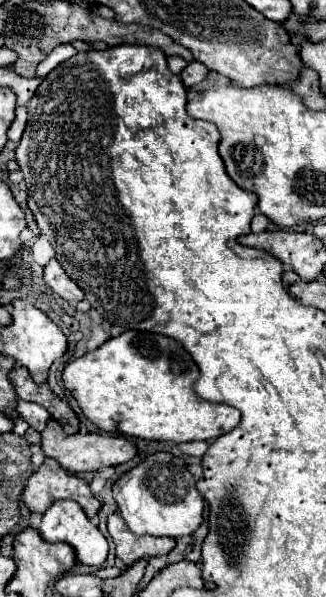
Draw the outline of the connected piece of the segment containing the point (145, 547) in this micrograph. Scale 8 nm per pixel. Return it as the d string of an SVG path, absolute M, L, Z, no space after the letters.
M111 514L107 520L109 534L115 542L115 554L123 560L125 566L131 566L139 558L163 556L173 550L173 538L155 538L155 536L135 536L123 522L119 514Z

